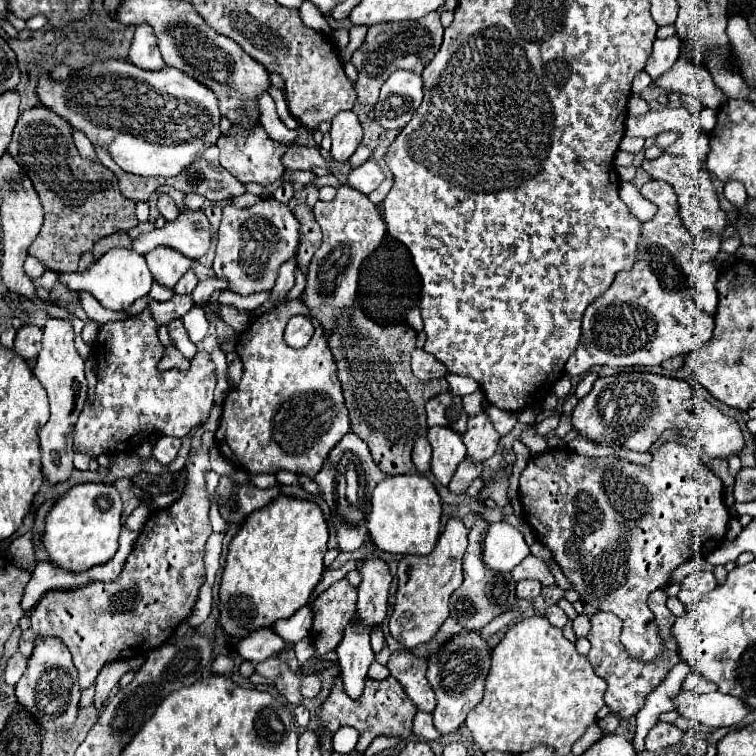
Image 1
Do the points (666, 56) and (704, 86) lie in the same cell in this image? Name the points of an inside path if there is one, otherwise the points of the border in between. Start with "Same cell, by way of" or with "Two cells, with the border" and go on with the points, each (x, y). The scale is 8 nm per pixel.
Two cells, with the border (653, 78), (658, 78), (660, 77), (660, 75), (667, 73), (676, 64), (676, 61), (678, 61), (678, 59), (683, 54)

